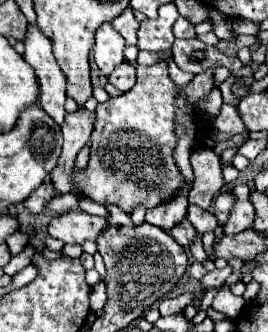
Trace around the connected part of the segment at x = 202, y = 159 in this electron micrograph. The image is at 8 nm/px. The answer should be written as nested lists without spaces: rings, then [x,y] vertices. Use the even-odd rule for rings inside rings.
[[[205,148],[205,150],[195,150],[191,154],[191,166],[195,182],[189,192],[189,202],[203,210],[209,210],[213,198],[219,194],[221,186],[225,184],[221,178],[221,160],[211,148]]]

